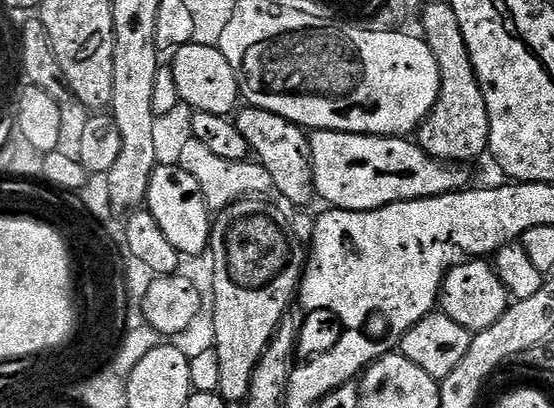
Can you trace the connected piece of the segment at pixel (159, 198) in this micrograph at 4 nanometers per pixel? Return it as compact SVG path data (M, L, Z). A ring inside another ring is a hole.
M179 165L156 167L149 182L145 208L153 214L153 218L157 218L161 234L169 238L173 250L177 250L180 257L199 256L202 252L204 255L208 251L213 216L201 194L201 186L197 186L197 178L193 178L193 174L189 174Z

